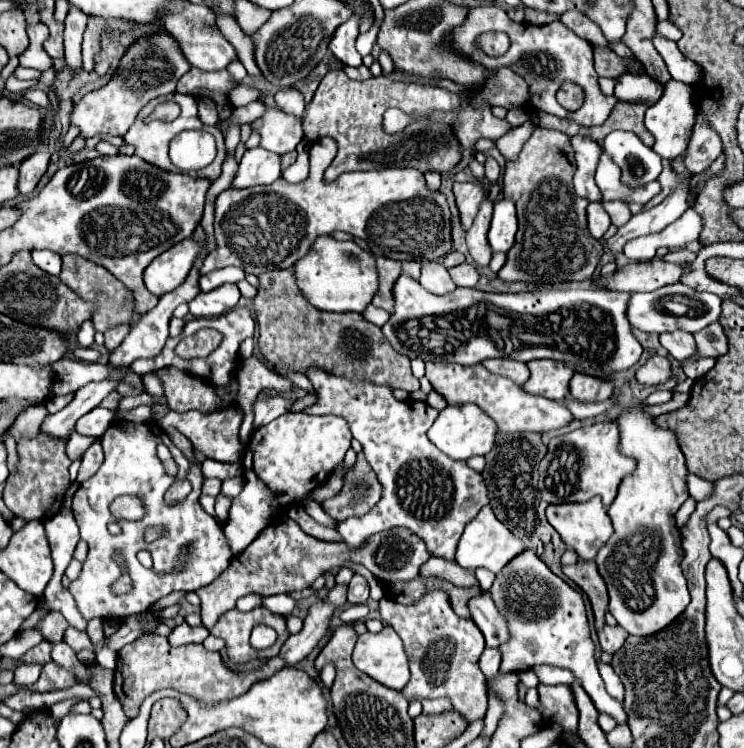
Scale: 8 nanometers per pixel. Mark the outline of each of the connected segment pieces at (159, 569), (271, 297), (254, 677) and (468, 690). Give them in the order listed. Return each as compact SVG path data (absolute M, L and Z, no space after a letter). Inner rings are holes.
M119 422L119 424L113 424L101 436L101 444L103 444L103 450L105 450L103 466L97 470L95 476L91 476L87 482L83 482L73 496L73 514L75 514L77 526L81 530L81 540L85 540L89 544L89 554L83 562L81 576L75 582L71 582L71 586L69 586L69 592L75 598L81 616L85 620L109 618L109 616L123 618L123 616L129 616L129 614L147 612L153 602L157 602L159 598L163 598L163 596L167 596L175 590L193 592L201 586L211 584L229 566L233 552L229 548L229 542L225 538L223 528L199 504L201 484L205 480L199 464L189 462L185 458L185 454L169 440L169 436L161 430L161 426L157 422L143 422L143 424ZM161 442L171 450L171 456L179 466L177 476L169 476L165 472L165 466L161 464L161 460L157 456L155 448ZM177 478L187 478L193 484L193 490L177 506L167 506L163 496L165 496L167 488ZM121 494L139 496L145 502L147 514L145 514L143 520L137 520L137 522L119 520L123 532L119 536L111 536L107 532L107 524L113 520L109 506L111 506L113 498L117 498ZM147 526L165 526L169 532L163 538L159 538L155 544L149 546L143 540L143 532L145 532ZM187 544L191 546L191 560L187 564L187 570L173 574L173 564L177 560L177 554ZM153 546L159 546L159 548L153 548ZM143 548L147 548L151 552L153 568L143 568L137 562L135 554ZM115 550L119 550L125 556L127 570L131 574L131 584L133 584L131 592L123 594L123 598L117 598L111 592L111 586L115 584L115 580L121 574L119 566L111 560L111 554Z
M273 270L259 276L261 290L253 302L261 332L259 346L265 360L293 372L305 372L307 366L313 364L337 376L371 380L407 392L419 390L419 380L411 374L409 358L393 350L379 326L367 322L361 314L321 312L309 306L293 276L293 270Z
M151 634L149 638L141 638L119 650L119 660L115 670L115 694L123 704L125 716L132 719L137 716L141 702L155 690L175 688L185 694L197 696L205 702L221 702L245 694L255 682L271 678L281 668L285 668L285 662L279 656L275 656L267 660L259 670L235 672L225 666L219 652L207 652L203 644L183 644L175 648L169 644L165 636Z
M431 590L423 600L403 606L383 598L379 602L381 620L393 626L393 630L401 636L405 644L405 652L411 664L411 680L405 686L403 694L407 700L413 698L441 698L447 696L469 722L483 718L487 712L487 678L479 668L479 656L485 650L483 634L477 630L473 620L459 618L447 596L439 594L439 590ZM437 598L437 600L431 600Z

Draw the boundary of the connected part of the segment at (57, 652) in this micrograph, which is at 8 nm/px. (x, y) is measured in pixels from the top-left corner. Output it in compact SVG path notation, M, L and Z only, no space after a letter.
M61 640L61 642L49 642L49 644L53 646L51 656L53 656L53 660L55 660L57 664L61 664L61 666L67 668L67 670L71 670L79 680L89 680L89 670L85 668L85 664L81 664L81 662L77 660L75 650L73 650L65 640Z

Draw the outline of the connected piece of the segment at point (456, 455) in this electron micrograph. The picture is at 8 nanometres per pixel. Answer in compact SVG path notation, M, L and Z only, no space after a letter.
M477 404L447 406L445 410L439 412L437 420L427 432L429 440L453 460L469 460L471 456L485 456L495 444L495 434L497 434L497 424Z

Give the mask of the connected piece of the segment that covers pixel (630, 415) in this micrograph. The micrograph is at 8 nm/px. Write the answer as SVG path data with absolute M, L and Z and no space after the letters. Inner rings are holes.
M627 408L617 418L617 424L621 434L619 450L637 460L637 470L621 482L619 494L609 506L615 534L599 550L595 562L607 584L609 612L617 624L633 636L649 636L669 626L689 604L687 584L681 574L681 534L675 524L675 512L689 496L685 486L687 468L675 436L669 430L653 426L653 418L645 412ZM649 554L655 554L651 566ZM641 578L651 578L655 590L651 606L649 602L641 602Z

